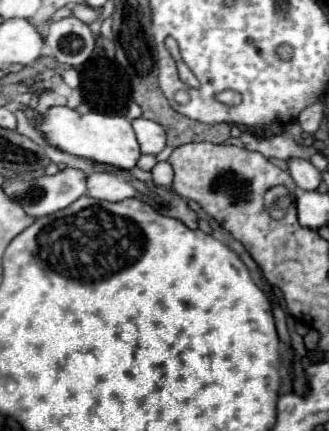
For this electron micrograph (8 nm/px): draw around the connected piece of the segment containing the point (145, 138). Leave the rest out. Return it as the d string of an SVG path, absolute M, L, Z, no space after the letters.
M139 117L131 123L133 123L133 129L135 129L137 141L141 145L141 153L157 155L159 151L163 151L163 147L167 145L167 133L159 123L143 119L143 117Z

